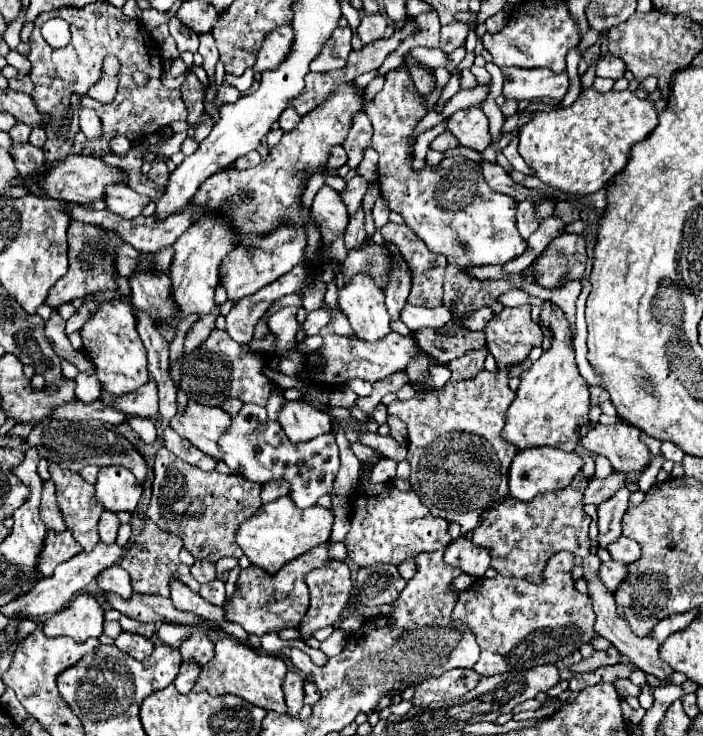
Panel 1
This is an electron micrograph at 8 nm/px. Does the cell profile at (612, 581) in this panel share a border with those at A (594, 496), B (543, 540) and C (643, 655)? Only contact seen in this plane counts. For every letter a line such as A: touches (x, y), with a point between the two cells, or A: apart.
A: apart
B: apart
C: touches (602, 579)

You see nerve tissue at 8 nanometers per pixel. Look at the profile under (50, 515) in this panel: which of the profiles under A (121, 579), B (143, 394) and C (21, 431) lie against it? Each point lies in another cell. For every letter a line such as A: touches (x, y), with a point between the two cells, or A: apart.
A: apart
B: apart
C: apart

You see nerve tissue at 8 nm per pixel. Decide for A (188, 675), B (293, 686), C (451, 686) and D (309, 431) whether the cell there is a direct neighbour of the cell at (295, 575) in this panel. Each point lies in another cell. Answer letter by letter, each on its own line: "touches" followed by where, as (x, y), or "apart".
A: apart
B: apart
C: apart
D: apart

